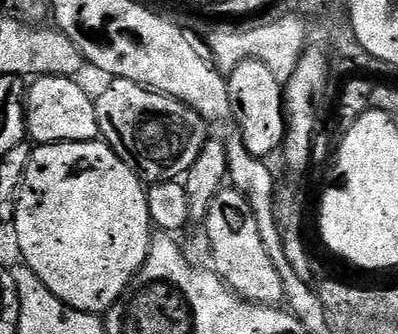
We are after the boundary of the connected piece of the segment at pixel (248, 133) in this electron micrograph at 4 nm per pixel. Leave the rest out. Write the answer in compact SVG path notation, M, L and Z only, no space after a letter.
M247 58L227 75L230 104L240 126L247 152L256 158L268 160L284 144L285 110L284 91L266 64L256 58Z

